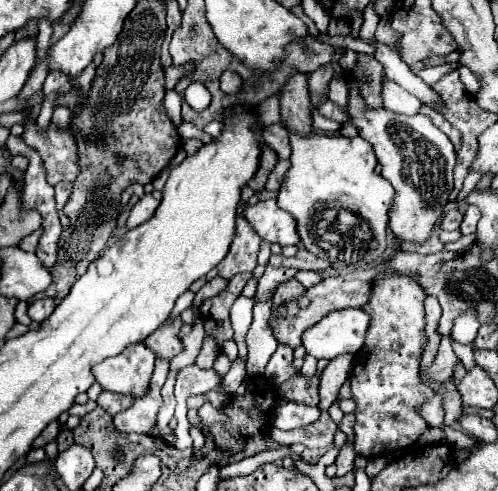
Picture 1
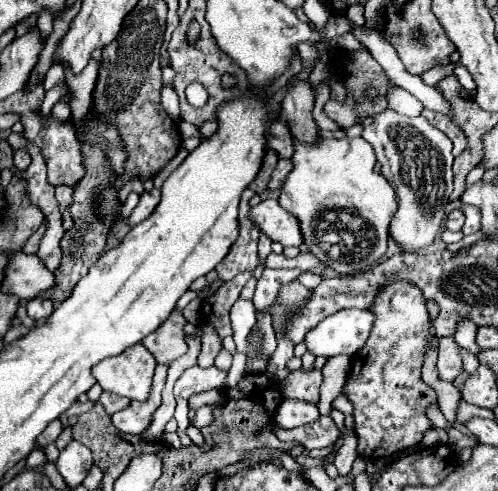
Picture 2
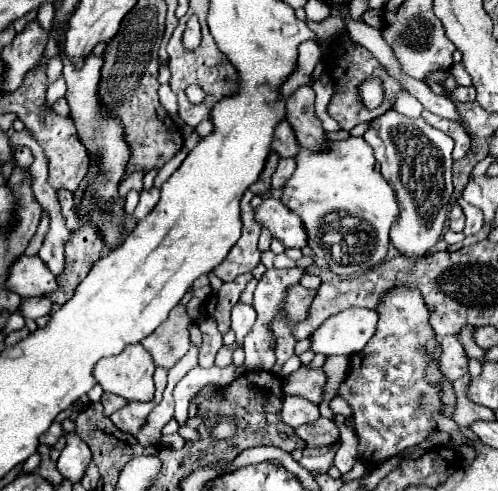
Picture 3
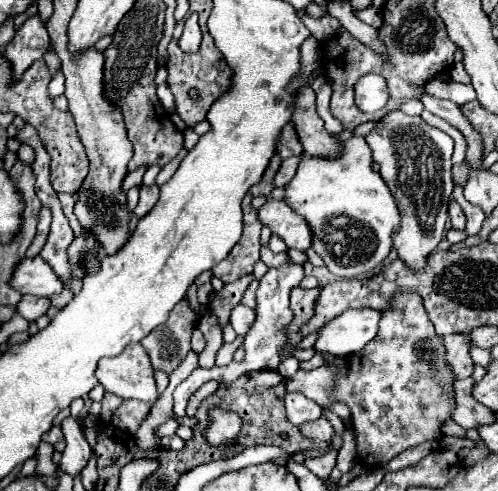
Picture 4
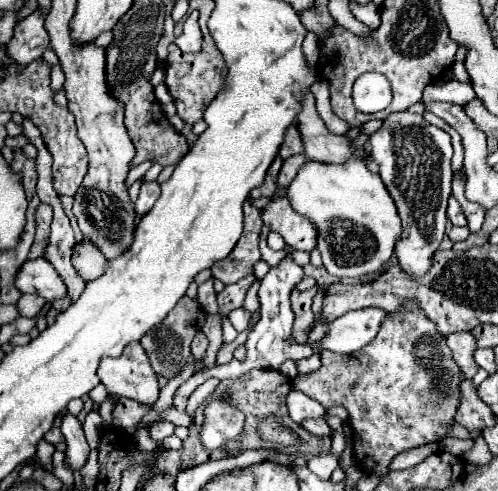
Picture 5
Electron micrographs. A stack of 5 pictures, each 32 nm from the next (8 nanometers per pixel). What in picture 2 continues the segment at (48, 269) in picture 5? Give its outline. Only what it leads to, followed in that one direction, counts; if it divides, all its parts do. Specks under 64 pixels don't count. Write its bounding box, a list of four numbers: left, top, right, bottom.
[2,252,56,300]

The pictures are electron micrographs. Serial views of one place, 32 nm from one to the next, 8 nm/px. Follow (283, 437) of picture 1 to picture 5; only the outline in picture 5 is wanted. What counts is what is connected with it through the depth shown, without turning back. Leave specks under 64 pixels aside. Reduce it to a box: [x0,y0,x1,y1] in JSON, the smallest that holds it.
[302,418,332,436]

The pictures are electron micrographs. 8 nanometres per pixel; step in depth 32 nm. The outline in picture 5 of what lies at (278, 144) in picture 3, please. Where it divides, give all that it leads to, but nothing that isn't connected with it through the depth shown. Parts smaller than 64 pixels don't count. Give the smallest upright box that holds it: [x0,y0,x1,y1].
[280,124,304,160]

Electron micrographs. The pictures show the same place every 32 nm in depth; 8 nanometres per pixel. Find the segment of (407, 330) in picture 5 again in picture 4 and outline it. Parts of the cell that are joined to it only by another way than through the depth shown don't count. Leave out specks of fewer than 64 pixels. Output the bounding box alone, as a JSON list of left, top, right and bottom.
[288,294,456,470]

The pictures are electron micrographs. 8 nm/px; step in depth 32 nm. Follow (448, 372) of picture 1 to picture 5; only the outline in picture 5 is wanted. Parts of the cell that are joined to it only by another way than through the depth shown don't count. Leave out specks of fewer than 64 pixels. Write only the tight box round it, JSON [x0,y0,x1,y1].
[448,332,480,378]

